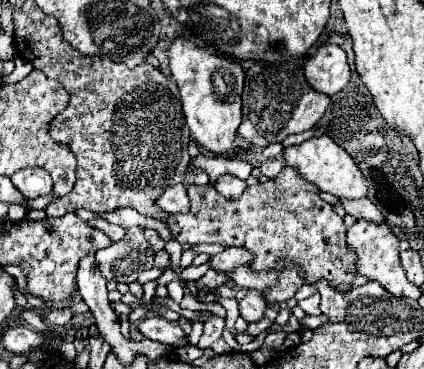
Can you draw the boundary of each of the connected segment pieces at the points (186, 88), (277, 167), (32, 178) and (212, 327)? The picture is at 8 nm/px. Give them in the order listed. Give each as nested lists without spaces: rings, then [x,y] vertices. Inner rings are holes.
[[[175,39],[169,47],[169,71],[181,93],[181,107],[191,137],[199,147],[213,153],[225,153],[233,147],[237,127],[241,123],[241,93],[245,71],[237,59],[211,53],[191,41]]]
[[[269,159],[269,161],[261,163],[261,173],[269,179],[275,179],[283,171],[283,167],[285,167],[283,159]]]
[[[39,167],[21,169],[21,171],[11,175],[11,181],[21,191],[21,195],[25,195],[27,199],[49,195],[49,191],[53,189],[53,181],[51,181],[49,173],[45,169],[39,169]]]
[[[209,317],[207,323],[205,323],[203,335],[201,335],[201,341],[199,341],[197,347],[199,349],[211,347],[211,343],[223,335],[223,329],[225,329],[225,319],[221,319],[221,317]]]

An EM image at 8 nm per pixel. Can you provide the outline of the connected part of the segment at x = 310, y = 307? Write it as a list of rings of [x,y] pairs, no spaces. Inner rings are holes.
[[[312,295],[299,301],[299,307],[307,313],[307,315],[319,316],[322,314],[320,310],[320,295]]]

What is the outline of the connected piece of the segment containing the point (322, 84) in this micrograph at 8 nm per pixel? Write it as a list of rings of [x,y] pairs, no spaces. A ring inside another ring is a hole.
[[[327,43],[317,49],[305,63],[305,77],[309,85],[325,95],[335,95],[349,83],[347,55],[339,45]]]

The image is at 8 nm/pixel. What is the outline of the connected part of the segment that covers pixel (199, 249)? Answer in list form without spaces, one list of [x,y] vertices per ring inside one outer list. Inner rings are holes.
[[[197,244],[191,245],[189,250],[195,251],[196,253],[206,253],[210,256],[214,256],[221,253],[226,247],[220,244]]]

